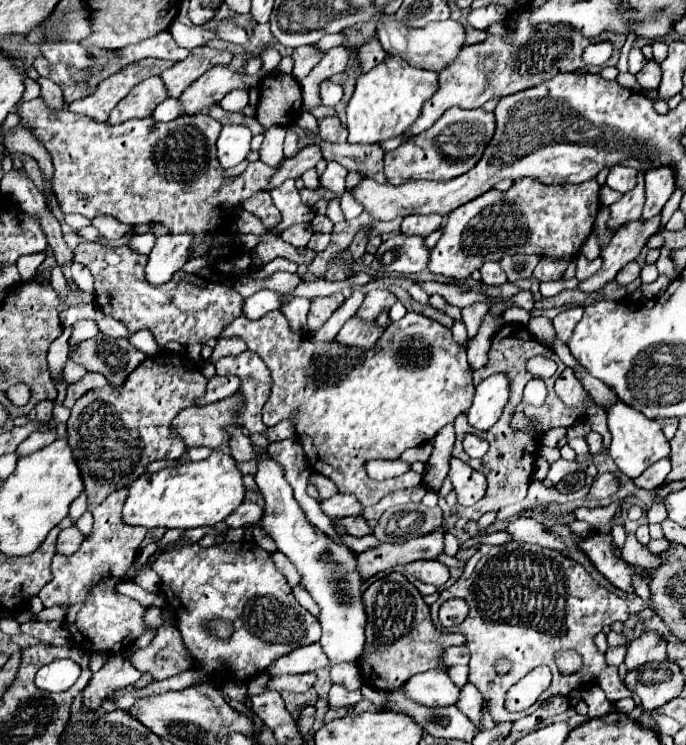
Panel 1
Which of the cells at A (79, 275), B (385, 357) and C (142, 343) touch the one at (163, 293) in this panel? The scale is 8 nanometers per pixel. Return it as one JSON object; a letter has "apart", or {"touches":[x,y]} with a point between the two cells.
{"A":{"touches":[90,273]},"B":{"touches":[228,324]},"C":{"touches":[152,335]}}

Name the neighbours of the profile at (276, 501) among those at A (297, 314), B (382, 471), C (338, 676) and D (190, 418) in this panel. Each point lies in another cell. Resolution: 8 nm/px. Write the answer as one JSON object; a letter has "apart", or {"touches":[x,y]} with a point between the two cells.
{"A":"apart","B":"apart","C":{"touches":[345,662]},"D":"apart"}

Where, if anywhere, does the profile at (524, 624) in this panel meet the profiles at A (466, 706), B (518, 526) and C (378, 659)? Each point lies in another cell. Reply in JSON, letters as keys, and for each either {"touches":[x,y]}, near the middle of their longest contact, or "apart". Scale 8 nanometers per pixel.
{"A":{"touches":[476,688]},"B":{"touches":[537,544]},"C":{"touches":[445,630]}}

